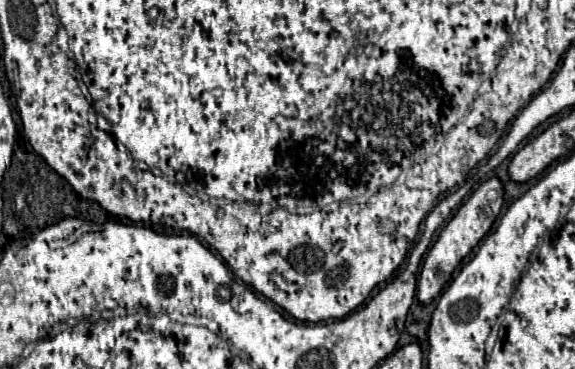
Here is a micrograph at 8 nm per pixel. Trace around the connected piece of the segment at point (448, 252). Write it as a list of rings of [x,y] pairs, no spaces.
[[[490,177],[488,181],[484,181],[462,203],[462,207],[456,211],[456,215],[450,219],[450,223],[438,235],[434,247],[430,249],[430,253],[428,253],[426,261],[424,261],[420,281],[418,281],[418,299],[420,299],[420,303],[432,301],[440,293],[444,283],[452,277],[454,269],[462,263],[462,259],[469,255],[489,233],[492,223],[500,215],[502,203],[504,203],[504,185],[502,185],[502,181],[498,177]]]

